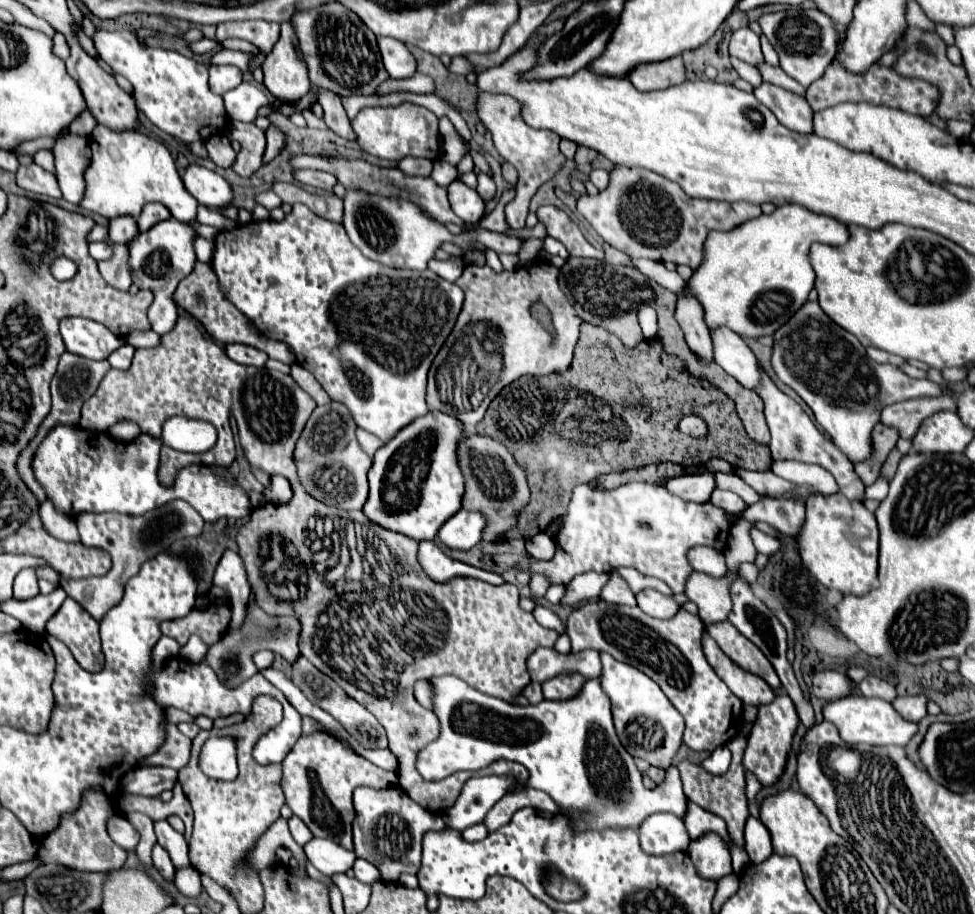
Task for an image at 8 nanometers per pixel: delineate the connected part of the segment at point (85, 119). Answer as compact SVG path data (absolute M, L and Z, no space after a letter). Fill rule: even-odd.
M85 111L85 113L81 113L81 115L77 117L77 121L73 121L73 123L69 125L69 131L71 131L71 133L79 133L79 135L91 135L91 131L93 131L95 125L97 125L95 117Z

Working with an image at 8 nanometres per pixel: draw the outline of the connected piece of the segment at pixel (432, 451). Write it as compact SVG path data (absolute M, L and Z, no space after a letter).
M429 411L421 419L415 419L403 431L397 433L389 443L385 443L375 453L375 463L369 471L369 499L363 507L365 515L379 523L385 529L391 529L395 533L403 533L415 541L435 539L441 525L453 517L461 509L461 499L465 493L465 477L461 475L459 459L457 459L457 447L461 439L465 439L467 429L457 417L441 413L441 411Z

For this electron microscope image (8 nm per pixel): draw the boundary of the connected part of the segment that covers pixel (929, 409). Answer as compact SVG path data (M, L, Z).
M945 395L945 397L917 397L917 399L893 403L883 409L881 423L897 427L901 437L913 439L919 425L937 411L957 411L955 399Z

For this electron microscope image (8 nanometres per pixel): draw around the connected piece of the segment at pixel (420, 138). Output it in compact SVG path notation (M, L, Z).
M401 103L397 107L367 107L361 109L359 115L351 121L351 127L357 135L357 145L369 155L391 161L399 161L407 155L425 159L439 157L437 117L425 107L413 103Z

